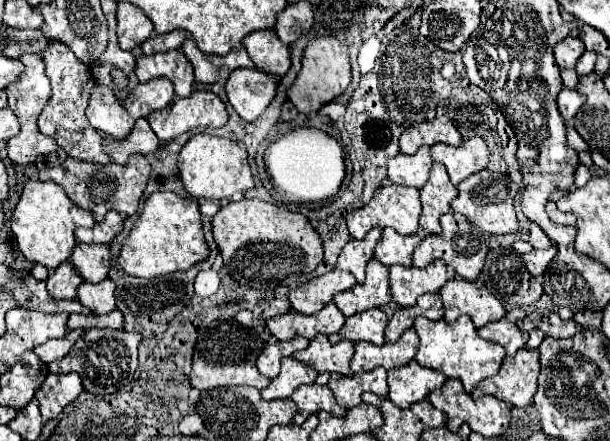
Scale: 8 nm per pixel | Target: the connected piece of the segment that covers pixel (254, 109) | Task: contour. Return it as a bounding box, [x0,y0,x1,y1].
[225,69,277,121]

